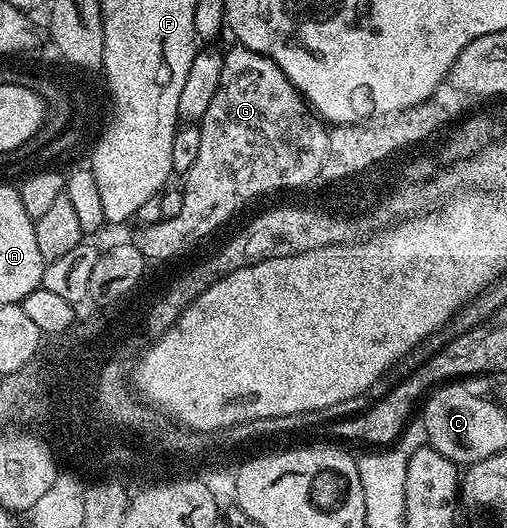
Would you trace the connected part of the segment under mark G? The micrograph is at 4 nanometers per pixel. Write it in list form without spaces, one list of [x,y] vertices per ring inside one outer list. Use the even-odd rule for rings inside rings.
[[[232,45],[223,54],[223,70],[219,87],[199,121],[201,144],[195,163],[184,175],[183,206],[179,214],[139,228],[135,243],[148,261],[169,260],[185,248],[205,239],[219,229],[241,206],[275,190],[299,188],[320,179],[327,158],[329,130],[319,116],[306,104],[278,64],[250,48]]]

